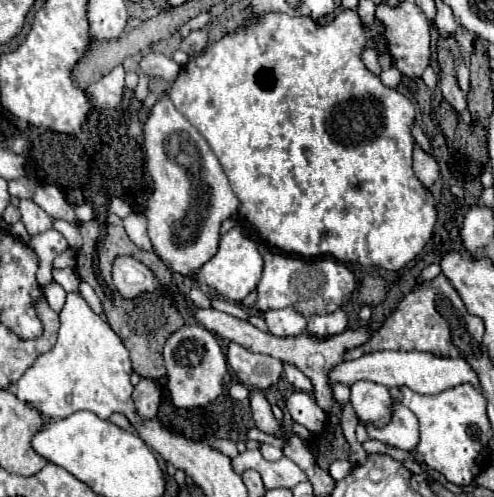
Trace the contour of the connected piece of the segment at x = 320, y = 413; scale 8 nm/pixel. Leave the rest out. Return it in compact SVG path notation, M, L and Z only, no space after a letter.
M292 392L286 398L286 410L290 412L292 420L304 426L312 436L320 434L326 424L326 412L316 404L316 400L306 392Z

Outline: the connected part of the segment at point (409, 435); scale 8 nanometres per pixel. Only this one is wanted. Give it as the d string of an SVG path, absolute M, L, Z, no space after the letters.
M394 400L392 418L386 426L366 426L368 440L380 440L388 446L400 450L414 450L418 444L418 420L412 410L408 410L402 402Z

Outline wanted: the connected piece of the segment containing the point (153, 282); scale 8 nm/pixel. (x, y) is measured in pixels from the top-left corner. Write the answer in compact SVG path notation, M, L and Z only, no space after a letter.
M118 256L114 260L112 278L114 278L114 286L120 290L120 294L124 298L134 298L142 292L160 288L154 274L142 262L138 262L130 256Z

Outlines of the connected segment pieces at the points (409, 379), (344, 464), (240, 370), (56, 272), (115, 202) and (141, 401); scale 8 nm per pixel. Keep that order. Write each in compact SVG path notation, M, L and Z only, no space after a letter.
M418 350L370 352L370 354L364 354L362 358L340 362L338 366L330 368L330 374L328 374L330 386L334 386L334 384L352 386L358 380L378 382L378 384L388 386L388 388L408 386L410 390L414 390L418 394L438 394L442 390L454 388L454 386L464 384L464 382L470 382L474 388L478 388L478 374L474 374L474 370L470 370L470 364L464 358L446 358L446 356L436 356L436 354L418 352Z
M336 460L329 467L329 473L335 481L346 477L352 470L352 465L348 460Z
M236 342L228 344L226 358L236 378L250 388L268 390L272 384L278 382L282 374L280 360L274 360L272 356L266 356L266 354L254 354L244 346L238 346Z
M54 268L52 270L52 276L54 280L66 290L66 292L78 292L78 282L80 282L80 276L76 274L74 268Z
M114 197L110 200L109 212L123 219L132 212L132 209L122 197Z
M144 378L134 388L132 398L136 402L136 408L138 408L140 416L144 416L144 418L154 418L156 416L158 406L160 406L160 388L158 388L158 384L154 380Z

